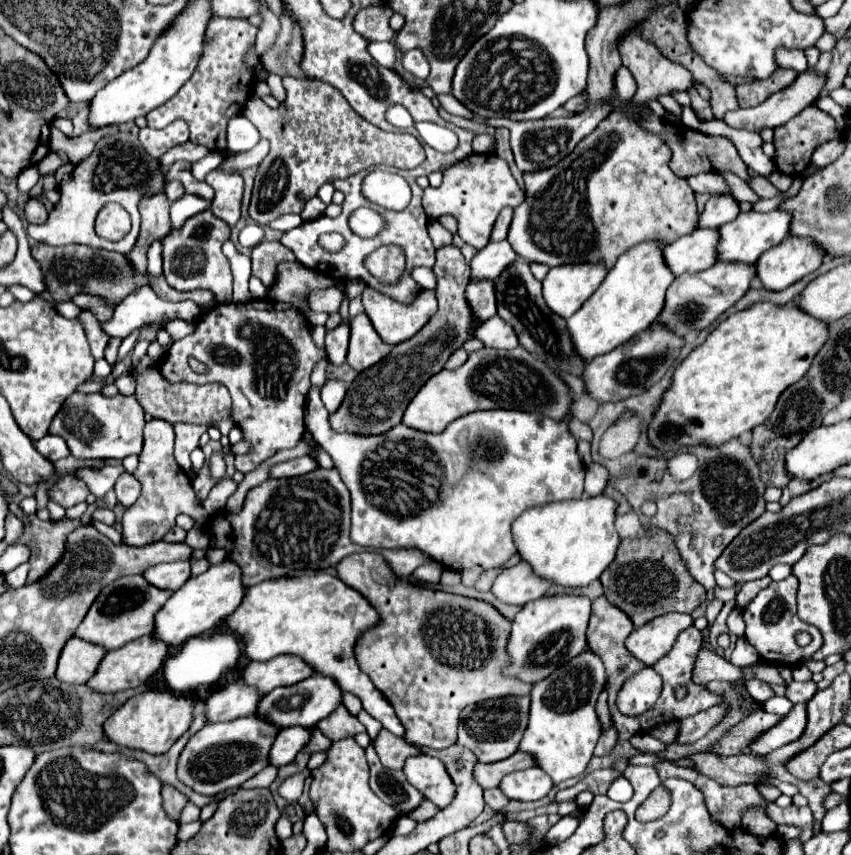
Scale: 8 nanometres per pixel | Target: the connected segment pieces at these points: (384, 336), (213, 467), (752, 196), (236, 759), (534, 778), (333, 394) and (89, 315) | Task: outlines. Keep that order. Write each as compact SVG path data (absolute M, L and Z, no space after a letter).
M367 286L363 292L363 306L381 340L395 346L415 336L429 322L437 312L437 298L435 292L423 290L423 296L417 296L413 304L405 306Z
M215 452L211 458L209 458L209 470L211 470L211 478L213 480L223 480L225 476L225 460L223 460L223 452Z
M725 172L725 180L727 180L727 184L729 184L729 188L731 188L731 192L733 192L733 196L735 196L737 202L751 202L751 204L755 204L757 200L761 200L761 198L751 190L751 186L749 186L747 182L743 182L741 178Z
M245 716L231 722L205 724L183 748L177 764L177 776L183 784L203 796L215 796L225 790L233 790L245 780L253 778L267 766L269 748L279 728L259 720L257 716Z
M541 768L513 772L499 784L499 790L511 800L541 800L551 788L553 782Z
M329 380L321 390L321 400L329 412L335 412L345 396L347 384L343 380Z
M81 310L77 320L81 320L81 324L85 328L85 336L87 336L89 344L91 344L91 354L95 356L95 360L103 358L103 352L105 352L105 346L109 342L109 336L101 328L101 322L95 318L95 314L91 310Z

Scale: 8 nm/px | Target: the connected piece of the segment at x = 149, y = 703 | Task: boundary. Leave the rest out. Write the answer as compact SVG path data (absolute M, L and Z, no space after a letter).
M143 692L129 698L107 722L105 722L105 736L107 740L121 744L125 748L137 748L149 754L165 754L173 742L189 728L193 716L193 702L175 696L169 692Z

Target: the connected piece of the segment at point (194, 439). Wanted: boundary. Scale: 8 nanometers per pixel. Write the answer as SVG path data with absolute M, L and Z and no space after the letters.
M173 424L175 430L175 460L183 470L191 470L189 454L197 448L201 434L209 430L209 424Z

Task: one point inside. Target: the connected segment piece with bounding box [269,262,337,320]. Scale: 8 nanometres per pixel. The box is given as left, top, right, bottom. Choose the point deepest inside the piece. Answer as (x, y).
(294, 282)

